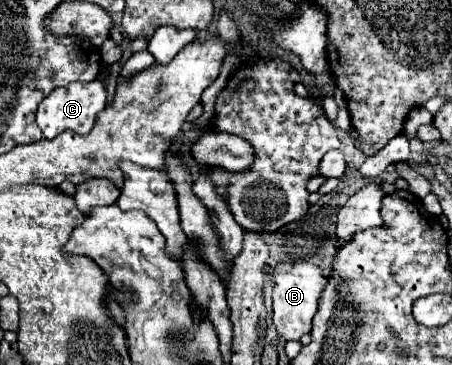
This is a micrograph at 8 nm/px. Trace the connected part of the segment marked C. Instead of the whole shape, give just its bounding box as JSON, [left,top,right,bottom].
[36,82,106,138]

